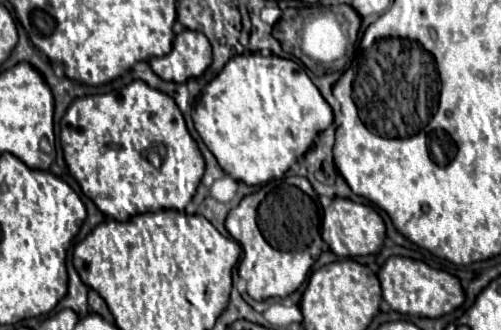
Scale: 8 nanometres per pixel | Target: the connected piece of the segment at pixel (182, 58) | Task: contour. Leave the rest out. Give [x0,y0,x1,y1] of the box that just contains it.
[149,29,211,83]

